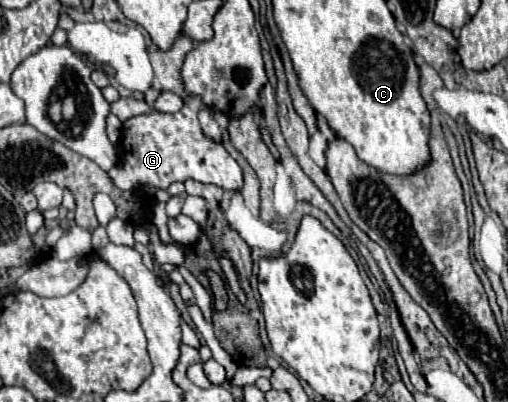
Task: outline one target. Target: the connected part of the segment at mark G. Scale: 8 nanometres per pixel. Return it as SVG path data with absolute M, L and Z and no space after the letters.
M188 104L174 114L152 110L150 114L128 118L124 122L124 136L118 144L118 164L108 174L120 190L132 190L146 184L168 190L172 182L186 180L216 184L224 190L240 190L244 186L242 168L238 162L222 144L208 140L208 136L200 132L198 112Z

